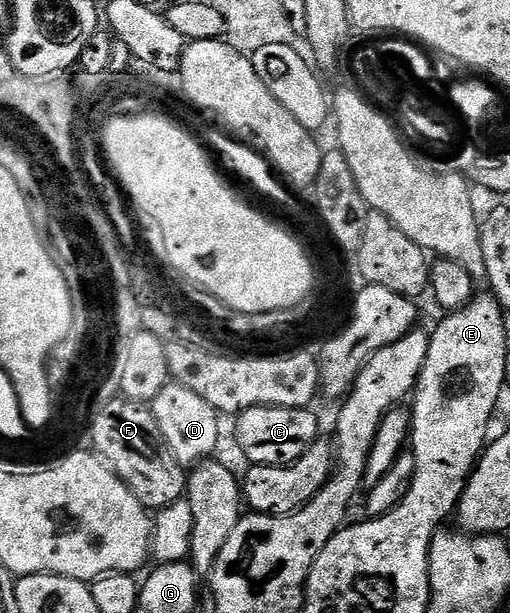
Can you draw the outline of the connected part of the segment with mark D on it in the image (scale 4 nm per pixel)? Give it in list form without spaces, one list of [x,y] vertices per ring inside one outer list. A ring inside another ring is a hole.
[[[171,380],[165,388],[161,388],[157,396],[149,403],[151,415],[157,420],[157,428],[161,428],[161,436],[167,441],[171,455],[185,468],[194,468],[201,462],[208,461],[211,454],[219,446],[219,421],[221,415],[197,392],[185,388],[181,383]]]

